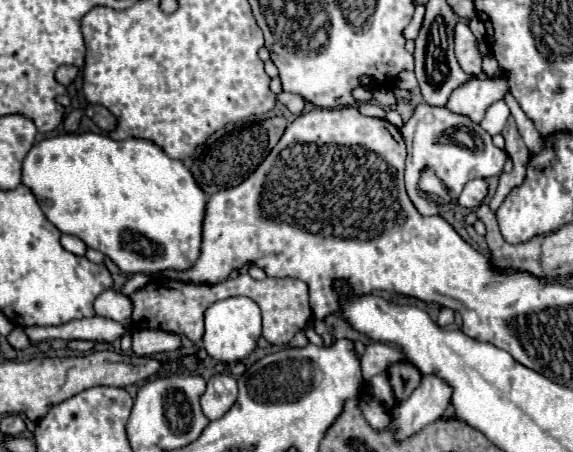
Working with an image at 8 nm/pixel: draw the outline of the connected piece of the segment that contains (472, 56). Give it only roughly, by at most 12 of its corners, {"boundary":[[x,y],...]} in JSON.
{"boundary":[[468,24],[454,28],[454,50],[466,72],[480,74],[482,54]]}

